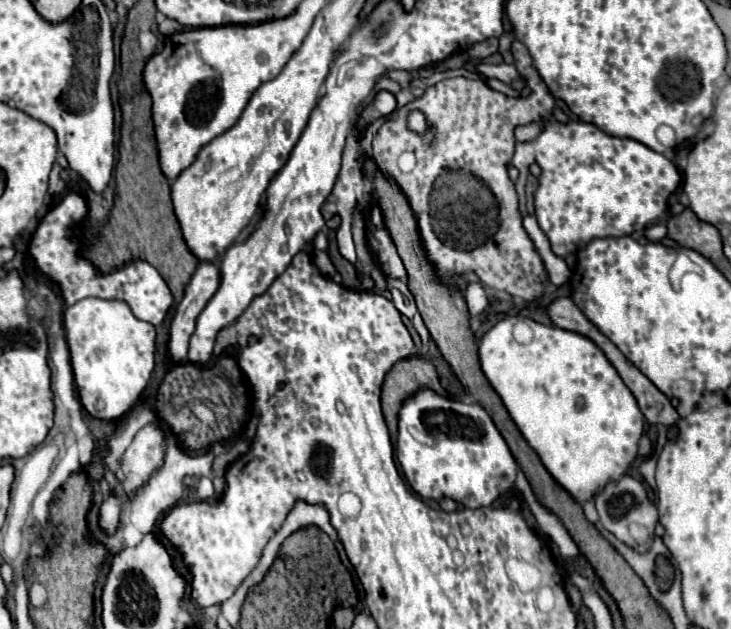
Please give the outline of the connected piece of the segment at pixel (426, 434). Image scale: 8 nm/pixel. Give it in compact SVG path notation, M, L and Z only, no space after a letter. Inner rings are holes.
M428 387L414 391L398 411L396 457L406 481L418 495L436 501L448 497L468 509L492 505L498 497L512 491L518 471L512 453L508 453L508 445L504 445L504 439L500 437L496 425L492 425L492 419L488 417L488 413L484 413L480 405L438 395Z

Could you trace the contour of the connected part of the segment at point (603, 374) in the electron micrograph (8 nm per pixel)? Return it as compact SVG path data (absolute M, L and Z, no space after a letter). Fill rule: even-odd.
M508 317L498 321L478 343L480 367L492 389L500 395L504 407L508 409L512 421L528 441L528 445L538 453L542 465L554 477L554 481L566 489L578 503L592 501L608 481L618 481L628 465L638 453L638 439L644 431L644 417L632 397L630 389L620 381L612 363L578 333L536 323L532 319ZM518 321L524 321L532 329L530 345L522 345L512 337L512 329Z

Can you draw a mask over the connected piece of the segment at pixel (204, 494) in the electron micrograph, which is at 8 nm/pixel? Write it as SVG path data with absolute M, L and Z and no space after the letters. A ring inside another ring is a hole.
M202 477L202 479L198 481L198 495L200 495L202 501L214 497L214 483L212 483L210 477Z

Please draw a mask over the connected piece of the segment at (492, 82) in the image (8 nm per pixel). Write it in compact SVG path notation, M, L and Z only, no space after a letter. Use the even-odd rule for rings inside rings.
M488 79L486 83L488 83L494 91L500 91L500 93L504 93L504 95L508 95L508 97L520 97L518 91L514 91L510 85L506 85L506 83L498 81L498 79Z

